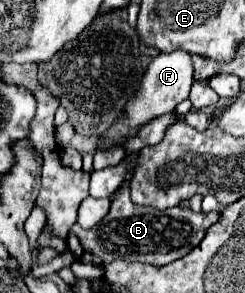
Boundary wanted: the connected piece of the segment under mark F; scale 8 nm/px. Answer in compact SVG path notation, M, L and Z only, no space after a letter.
M175 50L175 52L159 52L151 64L147 66L143 80L141 80L141 88L137 90L137 96L133 96L133 100L129 100L129 104L125 104L125 112L121 112L121 116L117 118L115 124L109 126L109 130L103 134L101 142L87 154L83 155L83 170L85 172L93 172L93 158L97 150L107 150L111 146L123 144L129 136L135 136L139 132L141 126L149 124L151 120L155 120L157 116L163 116L167 112L173 112L175 106L183 100L187 100L189 90L193 84L193 64L191 64L191 54L185 50Z

